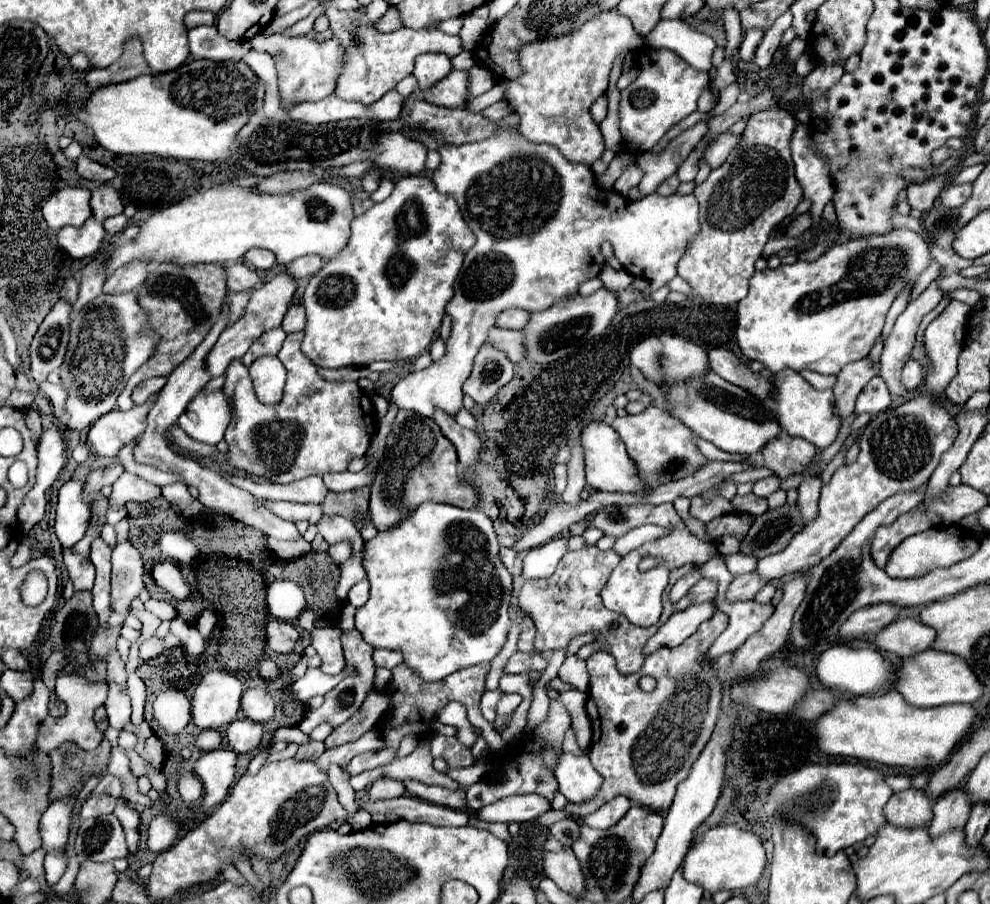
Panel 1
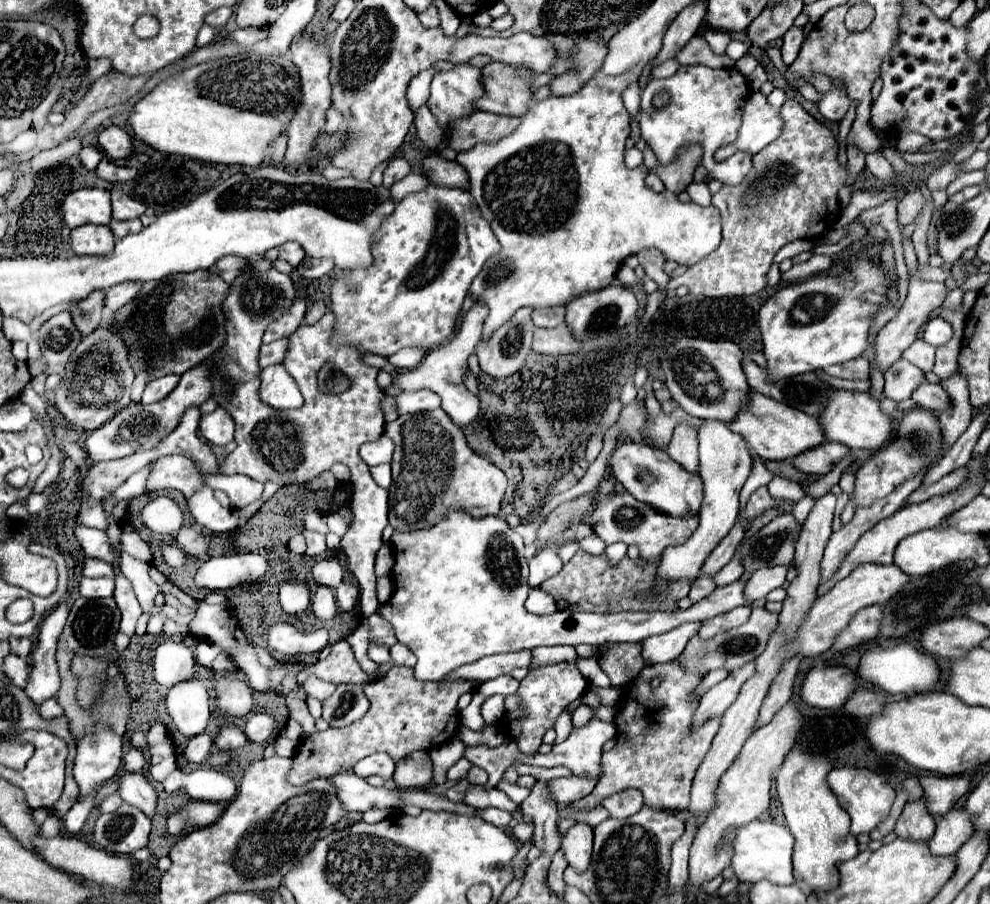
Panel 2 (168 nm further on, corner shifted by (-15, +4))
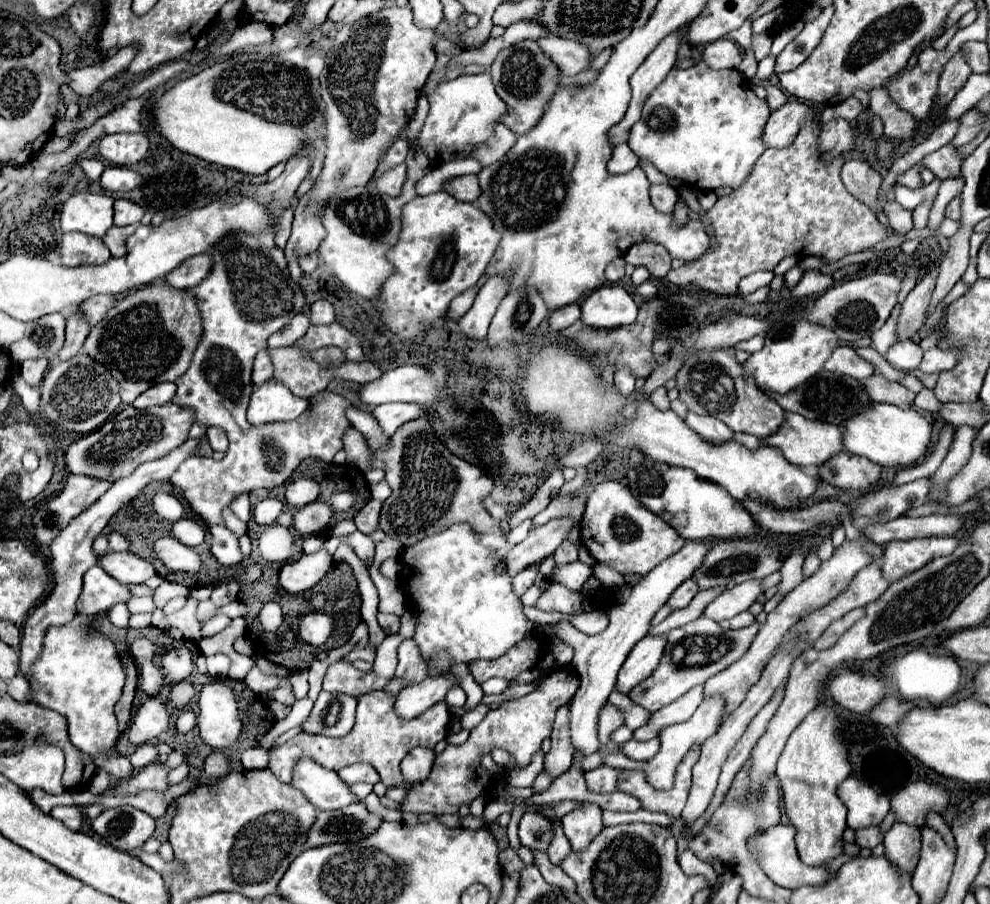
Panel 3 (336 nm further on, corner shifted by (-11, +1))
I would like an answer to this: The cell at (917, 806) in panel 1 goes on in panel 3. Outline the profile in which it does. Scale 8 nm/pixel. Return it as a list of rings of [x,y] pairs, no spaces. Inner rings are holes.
[[[895,820],[885,834],[885,856],[903,872],[913,872],[921,850],[921,830]]]

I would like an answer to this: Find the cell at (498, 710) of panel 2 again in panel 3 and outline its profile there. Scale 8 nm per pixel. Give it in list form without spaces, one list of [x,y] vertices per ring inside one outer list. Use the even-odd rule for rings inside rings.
[[[479,704],[477,708],[473,708],[471,712],[467,712],[467,714],[461,716],[461,726],[465,730],[473,730],[487,716],[487,712],[489,712],[489,706],[487,704]]]

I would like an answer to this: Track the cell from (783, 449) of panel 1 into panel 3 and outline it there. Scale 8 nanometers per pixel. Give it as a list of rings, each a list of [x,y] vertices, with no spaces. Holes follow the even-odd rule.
[[[839,452],[819,466],[819,478],[841,490],[875,486],[881,478],[881,466],[847,452]]]

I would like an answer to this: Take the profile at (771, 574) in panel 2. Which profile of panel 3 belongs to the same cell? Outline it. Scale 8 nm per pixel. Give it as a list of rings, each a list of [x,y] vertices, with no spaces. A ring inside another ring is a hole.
[[[747,580],[737,584],[731,590],[725,590],[723,594],[719,594],[707,608],[705,608],[705,616],[719,622],[719,620],[729,620],[733,616],[737,616],[739,612],[749,610],[749,606],[753,602],[757,602],[757,598],[763,596],[763,586],[761,580]]]

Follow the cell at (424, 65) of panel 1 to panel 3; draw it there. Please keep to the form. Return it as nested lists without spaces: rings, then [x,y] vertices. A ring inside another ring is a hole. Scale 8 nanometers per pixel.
[[[465,74],[447,82],[441,82],[429,96],[429,116],[425,118],[423,130],[417,144],[425,150],[433,166],[453,160],[467,158],[471,150],[485,142],[493,134],[493,126],[505,114],[505,102],[495,94],[491,76],[485,74]]]

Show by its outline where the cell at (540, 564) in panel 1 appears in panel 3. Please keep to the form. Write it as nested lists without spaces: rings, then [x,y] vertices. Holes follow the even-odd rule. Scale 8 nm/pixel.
[[[533,564],[533,566],[523,568],[517,576],[513,576],[513,590],[515,590],[515,594],[523,594],[529,586],[533,586],[537,574],[539,574],[539,566]]]

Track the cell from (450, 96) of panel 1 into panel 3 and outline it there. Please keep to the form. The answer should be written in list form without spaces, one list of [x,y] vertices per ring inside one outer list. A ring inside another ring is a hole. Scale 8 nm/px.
[[[523,40],[511,48],[501,50],[491,64],[491,76],[495,82],[495,92],[507,104],[507,112],[503,114],[501,122],[515,134],[525,134],[531,126],[535,126],[539,114],[543,114],[543,106],[559,88],[561,78],[555,64],[541,54],[539,46],[535,46],[535,40]]]

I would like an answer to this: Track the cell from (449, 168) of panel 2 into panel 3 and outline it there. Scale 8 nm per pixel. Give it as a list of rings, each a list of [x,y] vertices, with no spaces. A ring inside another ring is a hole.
[[[473,174],[457,176],[457,178],[447,180],[443,190],[461,202],[475,202],[475,198],[479,196],[479,182],[477,182],[477,176]]]

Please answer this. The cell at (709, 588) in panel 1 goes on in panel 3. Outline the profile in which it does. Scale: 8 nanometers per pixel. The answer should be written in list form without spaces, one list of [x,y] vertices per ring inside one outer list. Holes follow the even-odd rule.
[[[689,578],[687,582],[683,582],[673,594],[671,594],[671,598],[669,598],[669,606],[673,606],[673,610],[677,610],[677,608],[685,608],[691,600],[693,600],[693,596],[699,592],[699,586],[697,586],[697,582],[695,582],[695,578]]]

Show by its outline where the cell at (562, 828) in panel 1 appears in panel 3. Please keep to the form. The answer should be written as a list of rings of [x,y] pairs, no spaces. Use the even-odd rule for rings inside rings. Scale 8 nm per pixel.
[[[525,812],[519,822],[519,840],[523,846],[527,846],[533,852],[545,852],[553,838],[551,820],[543,818],[535,812]]]

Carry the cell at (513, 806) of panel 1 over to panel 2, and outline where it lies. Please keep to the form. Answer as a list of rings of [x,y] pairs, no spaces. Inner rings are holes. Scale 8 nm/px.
[[[577,775],[567,777],[567,779],[553,779],[549,781],[551,795],[555,797],[557,803],[571,803],[575,799],[583,799],[583,795],[591,793],[595,789],[595,783],[599,779],[579,779]]]

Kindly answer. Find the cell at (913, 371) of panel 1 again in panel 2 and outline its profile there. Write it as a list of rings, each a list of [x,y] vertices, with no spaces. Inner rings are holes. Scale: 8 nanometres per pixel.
[[[917,339],[911,347],[907,347],[907,351],[903,351],[903,359],[915,363],[917,367],[921,367],[925,373],[933,369],[933,361],[935,361],[935,347],[931,347],[929,343],[925,343],[923,339]]]

